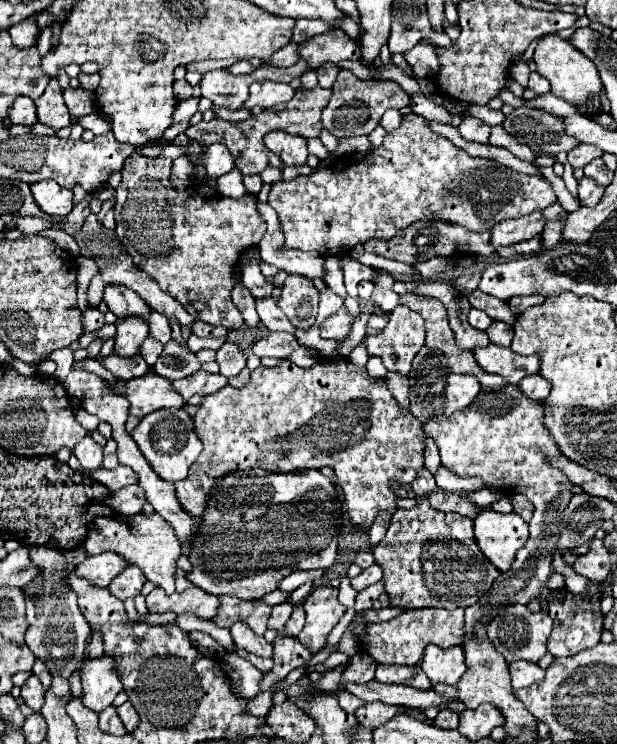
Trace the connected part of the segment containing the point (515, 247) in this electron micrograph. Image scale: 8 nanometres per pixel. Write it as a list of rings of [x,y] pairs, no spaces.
[[[537,234],[537,236],[529,238],[529,240],[499,248],[497,254],[503,256],[503,258],[511,258],[511,256],[517,256],[517,254],[537,254],[539,250],[541,250],[541,234]]]

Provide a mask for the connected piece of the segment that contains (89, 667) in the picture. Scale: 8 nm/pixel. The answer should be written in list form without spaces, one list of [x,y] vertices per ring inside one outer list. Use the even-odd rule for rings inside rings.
[[[101,656],[95,660],[87,658],[81,670],[81,680],[81,702],[93,712],[101,712],[111,706],[115,696],[123,690],[119,676],[113,672],[113,660],[109,660],[109,656]]]

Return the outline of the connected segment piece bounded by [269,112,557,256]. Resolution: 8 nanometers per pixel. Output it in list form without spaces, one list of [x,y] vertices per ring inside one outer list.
[[[409,112],[401,126],[389,132],[383,144],[375,150],[353,152],[335,160],[331,168],[315,170],[309,176],[297,176],[289,182],[271,184],[269,206],[279,214],[279,222],[285,234],[285,250],[319,252],[321,256],[349,254],[357,244],[365,244],[371,238],[391,240],[399,230],[419,220],[441,220],[463,226],[473,232],[489,230],[501,220],[521,218],[529,212],[541,210],[555,200],[551,184],[539,176],[519,174],[507,166],[487,158],[473,158],[465,150],[457,148],[449,138],[435,134],[429,128],[429,120]]]

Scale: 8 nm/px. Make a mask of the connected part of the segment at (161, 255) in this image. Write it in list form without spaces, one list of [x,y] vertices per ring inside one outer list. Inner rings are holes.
[[[139,152],[125,160],[121,170],[123,178],[115,190],[115,234],[131,254],[133,264],[141,268],[141,272],[149,274],[161,286],[161,290],[177,298],[181,304],[187,304],[187,312],[195,320],[203,320],[213,326],[225,326],[227,330],[241,328],[243,316],[231,302],[231,276],[237,270],[243,250],[257,246],[265,234],[265,220],[257,210],[257,196],[247,194],[237,200],[225,196],[203,196],[199,192],[199,182],[177,190],[171,184],[171,166],[173,162],[169,158],[147,158]]]

